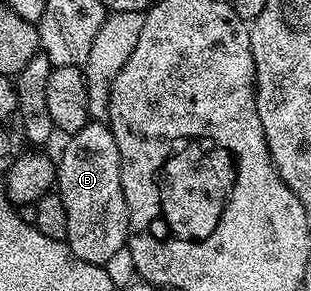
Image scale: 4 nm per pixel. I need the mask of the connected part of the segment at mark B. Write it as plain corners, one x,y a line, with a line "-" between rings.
89,122
85,128
71,133
65,140
68,141
65,142
56,164
55,187
62,198
62,206
66,206
66,243
73,254
82,258
82,262
104,266
109,263
107,260
114,259
119,252
123,253
128,243
128,207
122,194
118,142
114,142
112,129
104,122

